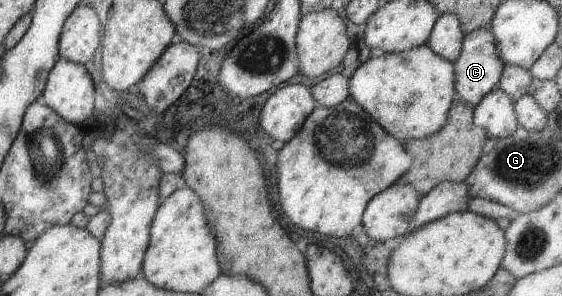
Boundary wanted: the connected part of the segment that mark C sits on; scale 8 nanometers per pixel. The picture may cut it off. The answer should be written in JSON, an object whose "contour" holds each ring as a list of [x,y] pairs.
{"contour":[[[479,28],[464,34],[459,57],[454,61],[456,98],[475,107],[483,95],[497,87],[503,66],[489,28]]]}

